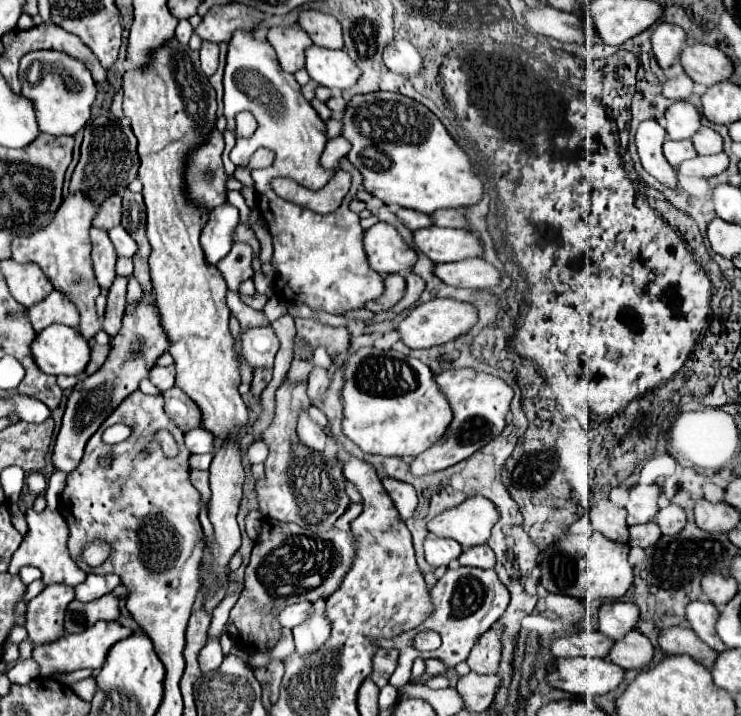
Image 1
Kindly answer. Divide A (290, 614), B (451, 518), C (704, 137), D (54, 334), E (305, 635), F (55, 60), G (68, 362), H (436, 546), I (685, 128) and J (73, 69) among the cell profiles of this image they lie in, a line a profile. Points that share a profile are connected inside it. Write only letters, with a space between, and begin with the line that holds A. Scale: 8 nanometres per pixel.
A
B
C
D G
E
F J
H
I

